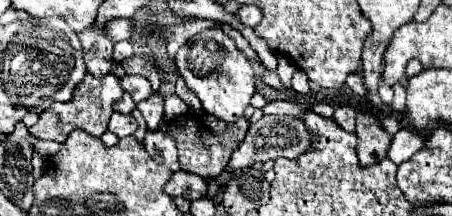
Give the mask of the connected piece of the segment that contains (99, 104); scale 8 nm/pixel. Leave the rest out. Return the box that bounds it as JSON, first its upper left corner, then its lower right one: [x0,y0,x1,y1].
[28,73,124,143]

